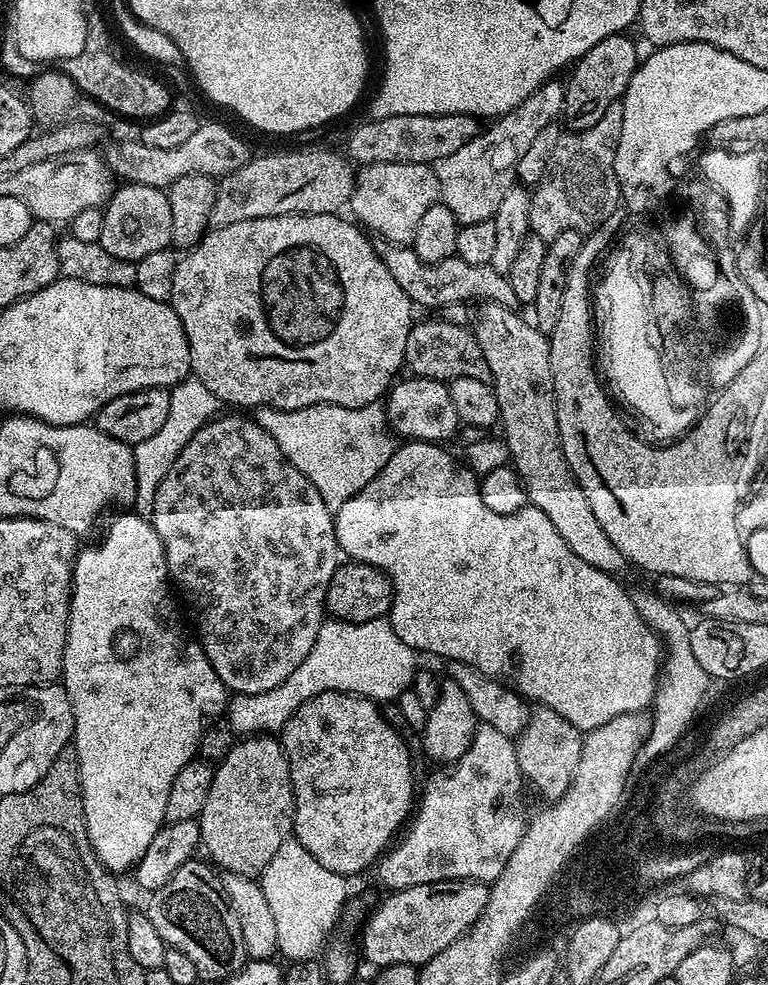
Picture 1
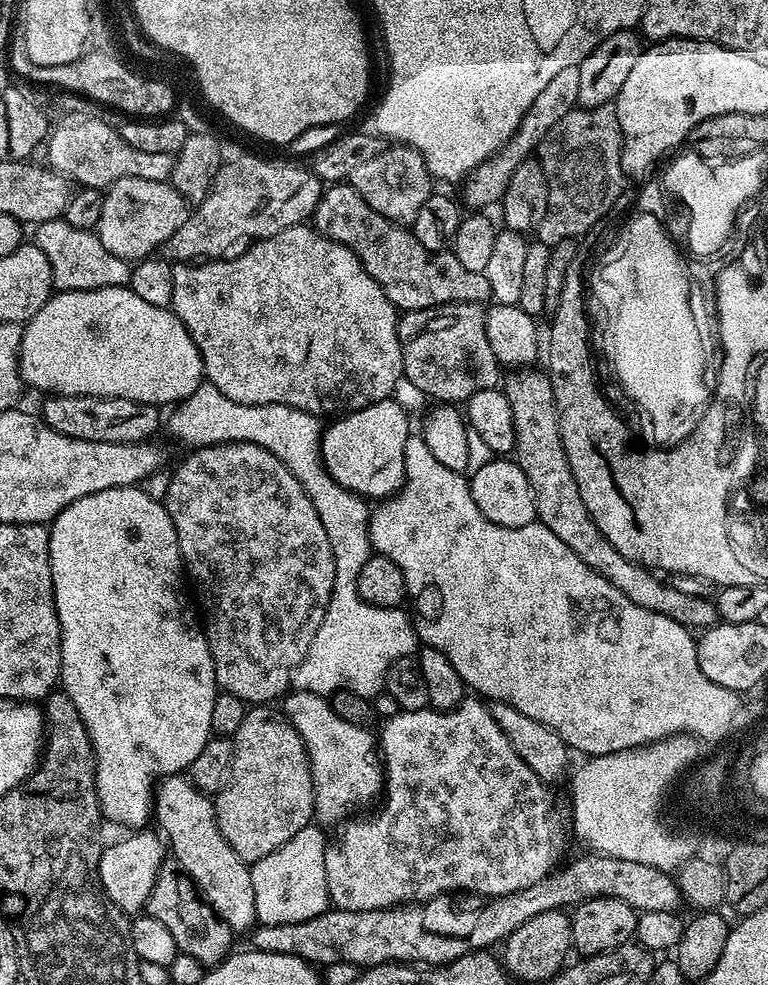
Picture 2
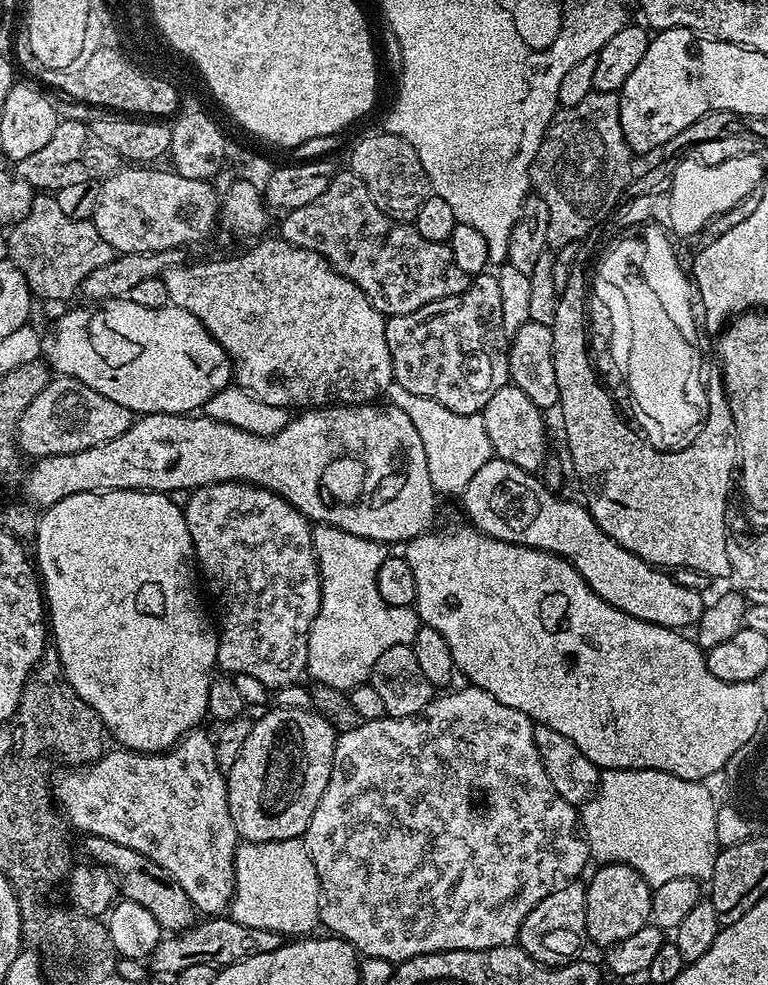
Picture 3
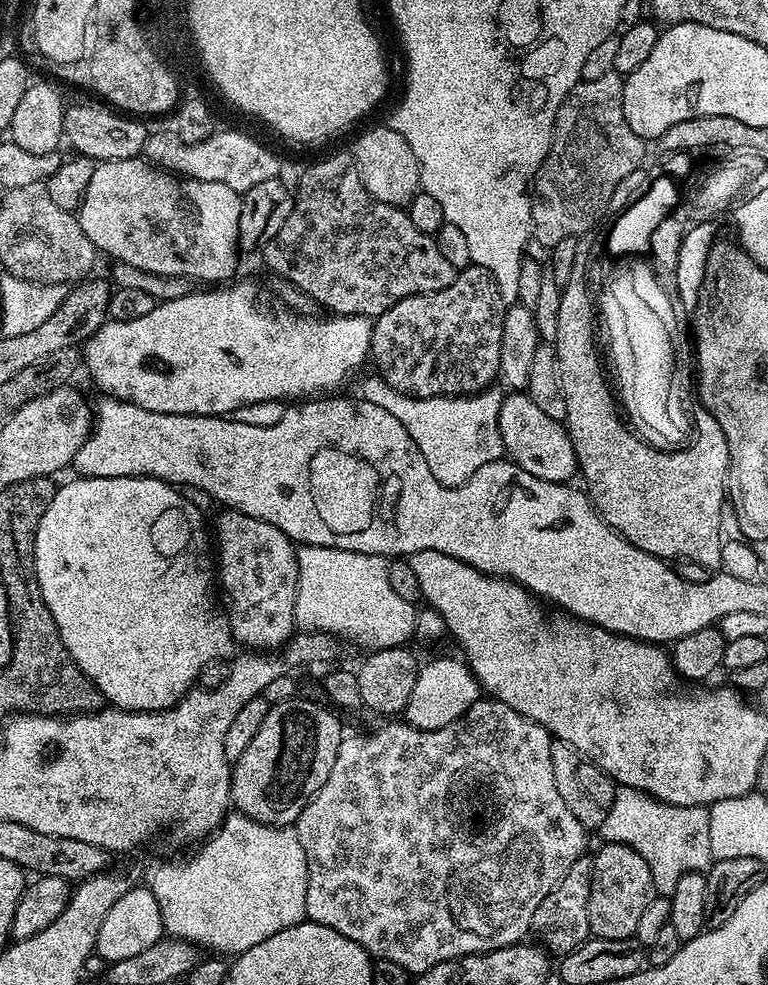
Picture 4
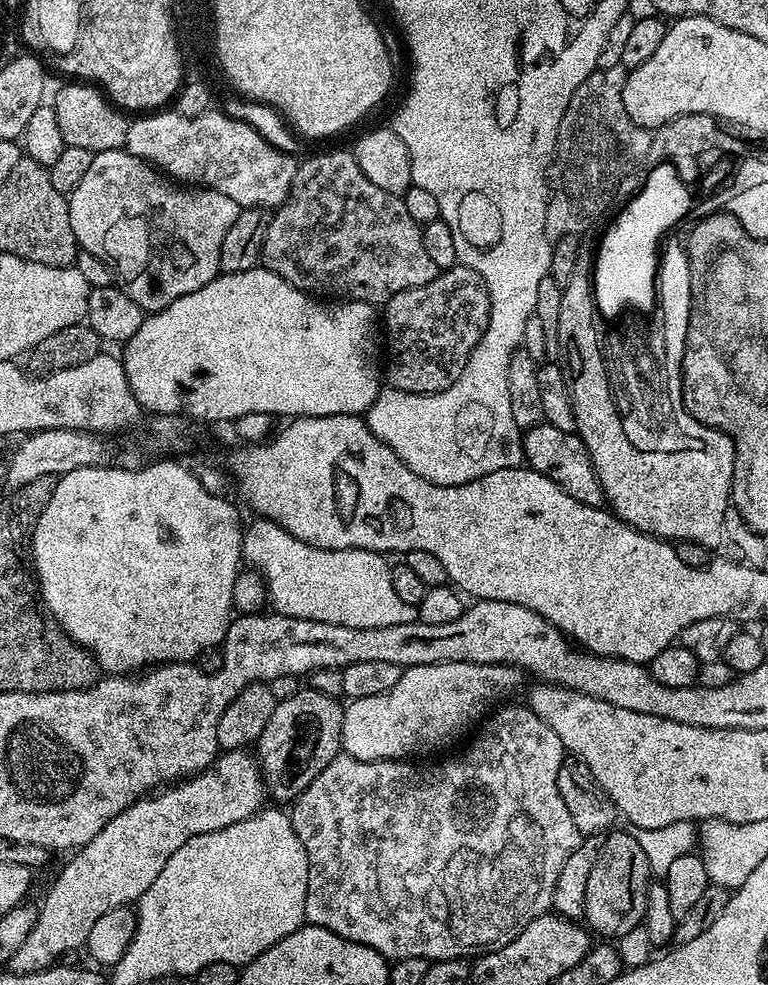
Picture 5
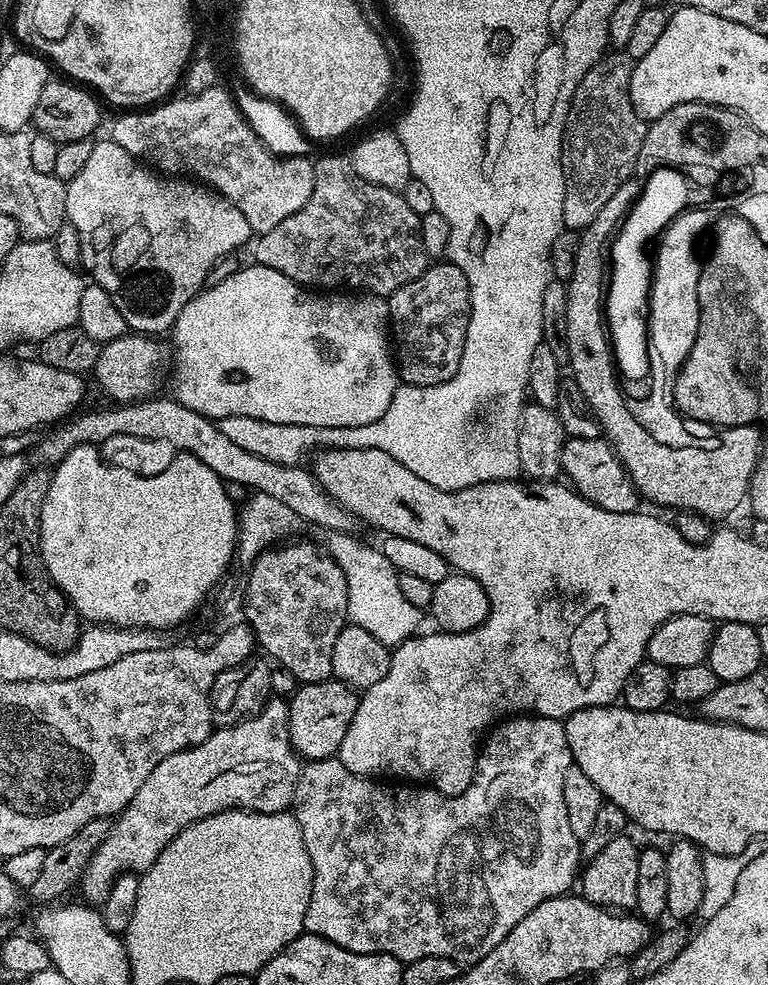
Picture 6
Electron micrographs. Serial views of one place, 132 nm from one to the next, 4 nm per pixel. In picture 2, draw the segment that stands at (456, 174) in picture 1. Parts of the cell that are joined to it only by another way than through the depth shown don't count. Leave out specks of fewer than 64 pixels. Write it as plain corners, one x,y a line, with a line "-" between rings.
566,66
566,70
562,70
556,75
556,77
544,87
542,94
538,94
538,98
534,98
530,110
526,112
522,118
522,122
518,126
518,130
514,130
511,138
506,141
489,160
479,164
462,182
465,200
463,200
463,203
465,205
468,203
469,206
472,207
469,209
484,210
487,209
484,208
487,204
494,204
494,206
496,206
501,203
514,172
518,170
523,163
526,163
533,153
539,149
540,143
546,138
548,131
558,122
562,122
562,118
566,118
566,114
570,114
577,108
578,89
578,67

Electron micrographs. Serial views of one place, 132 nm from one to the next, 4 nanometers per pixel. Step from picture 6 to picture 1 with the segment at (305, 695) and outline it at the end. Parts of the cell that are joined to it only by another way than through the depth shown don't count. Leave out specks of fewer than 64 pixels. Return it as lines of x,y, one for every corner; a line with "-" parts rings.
248,734
237,739
230,754
215,765
210,795
198,817
200,842
203,851
208,851
207,859
217,869
225,868
225,873
259,877
278,846
293,835
293,818
290,766
279,739
272,734

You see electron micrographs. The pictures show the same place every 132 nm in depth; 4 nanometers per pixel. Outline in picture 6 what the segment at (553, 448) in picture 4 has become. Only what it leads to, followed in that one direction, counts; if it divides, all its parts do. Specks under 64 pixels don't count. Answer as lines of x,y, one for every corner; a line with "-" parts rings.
565,439
560,471
565,477
568,475
567,483
595,508
610,510
610,514
630,514
641,507
642,497
607,439

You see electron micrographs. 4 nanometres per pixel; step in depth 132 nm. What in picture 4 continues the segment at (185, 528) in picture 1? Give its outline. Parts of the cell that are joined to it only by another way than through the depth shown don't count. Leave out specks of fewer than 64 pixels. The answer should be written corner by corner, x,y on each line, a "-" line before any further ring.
224,510
221,513
216,520
216,528
214,524
214,548
218,553
218,588
222,593
223,603
226,605
232,639
244,650
283,649
297,631
294,618
294,602
298,592
297,545
289,536
282,534
278,526
270,522
250,518
235,510

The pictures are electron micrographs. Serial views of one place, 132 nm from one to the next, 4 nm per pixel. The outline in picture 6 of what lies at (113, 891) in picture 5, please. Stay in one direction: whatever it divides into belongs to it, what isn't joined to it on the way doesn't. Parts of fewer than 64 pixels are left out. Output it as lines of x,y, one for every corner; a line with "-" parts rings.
272,698
264,706
264,711
257,712
249,720
237,724
220,726
213,730
198,746
178,750
178,754
170,754
150,770
150,778
138,786
138,794
130,798
130,802
111,821
106,842
94,850
94,858
86,866
80,878
78,892
89,905
103,905
110,894
110,886
117,876
125,874
142,874
166,850
166,846
186,826
196,820
210,818
219,812
243,810
246,812
261,812
274,814
291,809
294,790
298,786
298,778
302,767
301,757
296,755
288,733
288,700

